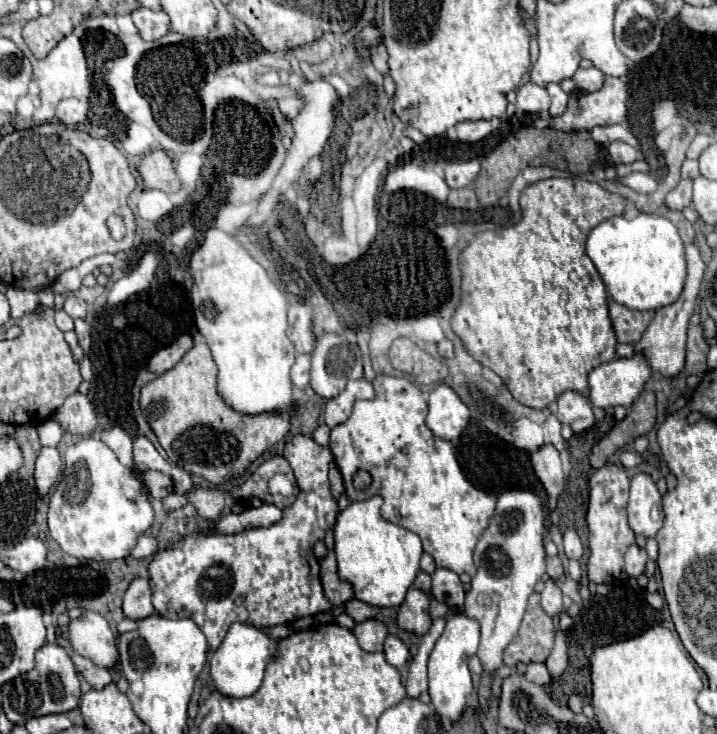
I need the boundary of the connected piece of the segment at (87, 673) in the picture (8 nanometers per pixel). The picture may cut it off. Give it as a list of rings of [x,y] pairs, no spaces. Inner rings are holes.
[[[71,652],[71,660],[75,664],[75,668],[83,674],[83,678],[93,686],[93,688],[105,688],[113,678],[109,674],[107,668],[101,668],[97,664],[93,664],[89,658]]]

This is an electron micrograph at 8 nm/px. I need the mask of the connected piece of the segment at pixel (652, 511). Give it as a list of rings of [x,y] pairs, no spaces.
[[[635,474],[631,478],[631,494],[627,504],[629,526],[635,534],[653,538],[663,526],[661,494],[647,474]]]

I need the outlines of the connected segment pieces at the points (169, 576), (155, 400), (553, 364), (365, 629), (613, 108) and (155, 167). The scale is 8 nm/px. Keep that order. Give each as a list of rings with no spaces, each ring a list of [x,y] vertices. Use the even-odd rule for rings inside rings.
[[[303,434],[293,436],[283,456],[291,464],[295,478],[299,482],[299,496],[287,508],[283,508],[283,518],[269,528],[249,528],[237,534],[215,534],[215,532],[193,532],[183,536],[171,548],[159,550],[149,564],[149,582],[153,588],[153,606],[155,614],[165,618],[191,618],[207,638],[211,650],[215,650],[227,628],[233,622],[261,626],[275,624],[293,624],[299,618],[315,616],[319,612],[331,612],[329,600],[325,600],[321,582],[319,582],[319,562],[313,556],[313,544],[325,538],[325,532],[333,528],[337,520],[337,500],[329,492],[329,464],[333,454],[329,446],[317,444],[313,438]]]
[[[197,342],[171,370],[141,388],[141,414],[169,460],[213,486],[227,484],[289,432],[289,414],[245,416],[231,410],[217,392],[217,366],[205,342]]]
[[[581,178],[539,180],[523,190],[521,222],[495,232],[481,232],[461,252],[463,298],[451,318],[453,332],[477,362],[505,380],[517,402],[543,410],[567,390],[589,396],[589,372],[597,364],[615,358],[617,338],[607,310],[607,292],[599,272],[585,254],[585,240],[593,228],[591,216],[597,226],[607,218],[621,216],[625,206],[625,198],[609,194]]]
[[[363,620],[359,624],[355,624],[353,634],[359,640],[359,646],[367,652],[381,652],[383,650],[383,642],[387,636],[387,626],[379,620]]]
[[[605,78],[605,84],[601,90],[585,94],[585,92],[573,92],[569,98],[569,106],[563,116],[549,118],[549,126],[557,130],[591,130],[593,126],[611,126],[621,124],[627,120],[627,104],[629,104],[629,86],[623,78]]]
[[[155,150],[143,156],[137,170],[147,188],[157,188],[163,192],[177,192],[181,188],[181,182],[173,168],[173,160],[163,150]]]

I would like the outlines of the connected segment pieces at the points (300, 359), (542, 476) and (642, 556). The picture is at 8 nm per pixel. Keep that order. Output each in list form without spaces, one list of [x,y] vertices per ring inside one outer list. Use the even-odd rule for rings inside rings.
[[[299,354],[291,370],[291,380],[295,388],[309,386],[309,368],[311,368],[311,354]]]
[[[545,444],[531,454],[531,464],[549,496],[559,496],[565,488],[565,474],[561,468],[561,458],[555,446]]]
[[[637,544],[629,546],[627,554],[625,554],[625,572],[633,578],[637,578],[639,574],[645,572],[645,564],[647,564],[647,552],[641,550]]]

